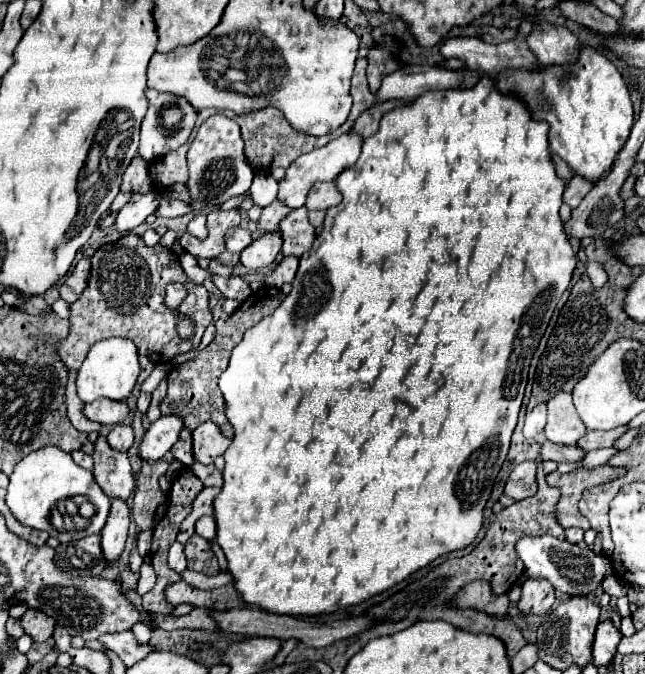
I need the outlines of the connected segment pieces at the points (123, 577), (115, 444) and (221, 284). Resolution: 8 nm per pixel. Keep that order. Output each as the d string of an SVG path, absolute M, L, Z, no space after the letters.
M121 571L117 579L121 581L121 589L123 589L123 593L125 593L125 591L129 591L129 589L133 589L133 587L137 585L139 575L135 575L133 571Z
M115 425L109 435L107 441L113 449L121 452L127 452L134 443L134 431L129 425Z
M215 275L215 285L217 289L227 297L227 299L237 299L237 301L243 301L251 295L251 289L249 285L241 279L241 277L219 277Z

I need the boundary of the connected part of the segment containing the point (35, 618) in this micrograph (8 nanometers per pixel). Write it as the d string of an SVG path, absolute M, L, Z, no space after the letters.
M29 609L23 617L21 617L21 623L25 627L25 633L33 637L33 641L37 643L43 643L47 641L53 631L55 631L55 619L51 619L49 615L43 615L41 611L35 611L35 609Z

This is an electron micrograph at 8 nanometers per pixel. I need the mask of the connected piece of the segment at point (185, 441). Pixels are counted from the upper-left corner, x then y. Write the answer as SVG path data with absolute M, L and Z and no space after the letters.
M183 429L181 431L181 437L179 441L173 445L171 449L173 457L177 461L181 461L185 467L191 467L195 463L195 457L193 457L193 439L191 439L191 431L189 429Z

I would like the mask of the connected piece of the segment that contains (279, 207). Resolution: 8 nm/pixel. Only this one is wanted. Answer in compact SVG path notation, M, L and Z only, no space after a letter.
M273 201L271 205L263 207L263 213L261 213L259 221L257 221L257 229L261 229L261 231L275 231L279 227L279 223L287 217L289 211L291 209L287 205L283 205L281 201Z

